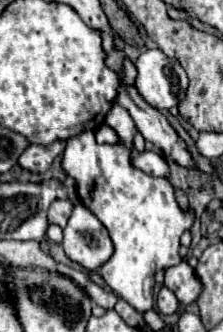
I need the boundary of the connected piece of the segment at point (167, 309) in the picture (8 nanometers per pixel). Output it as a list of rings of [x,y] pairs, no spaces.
[[[162,287],[160,293],[158,293],[158,297],[156,297],[156,305],[158,305],[158,311],[162,315],[172,315],[178,309],[178,299],[176,299],[176,295],[170,289]]]

